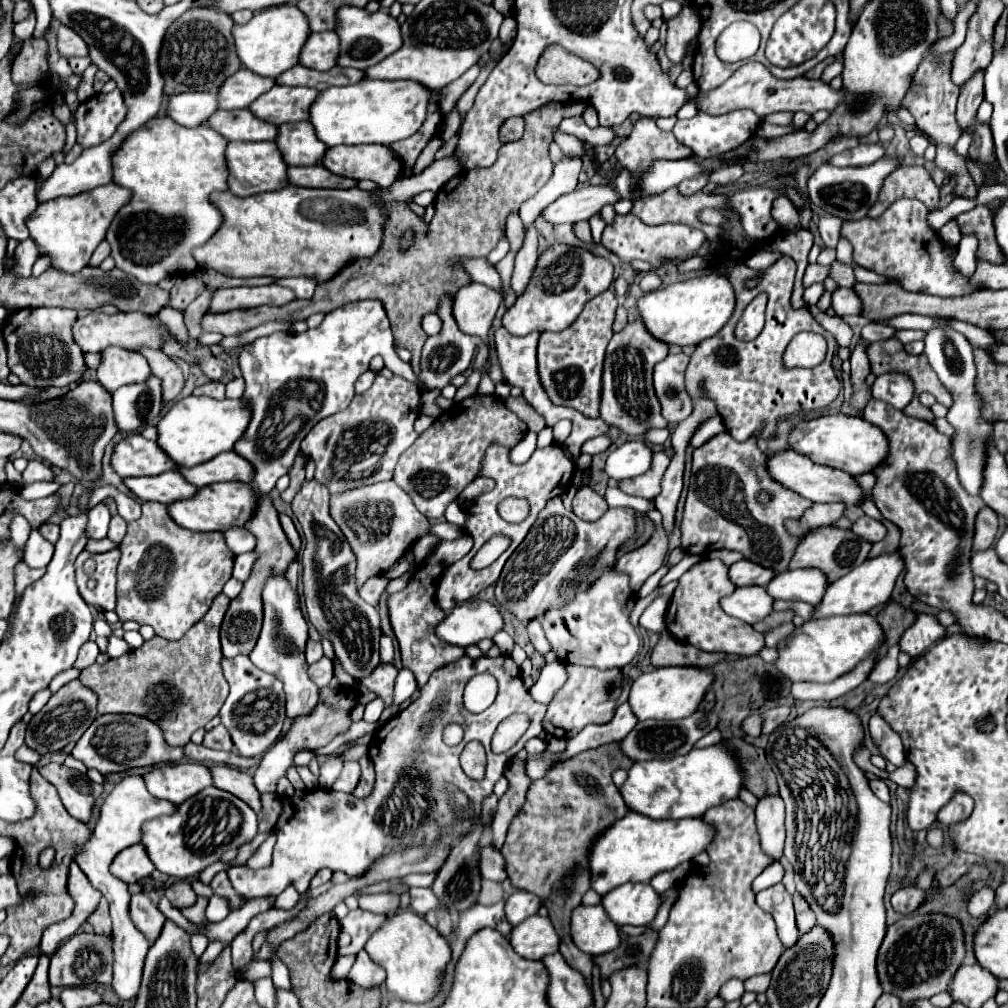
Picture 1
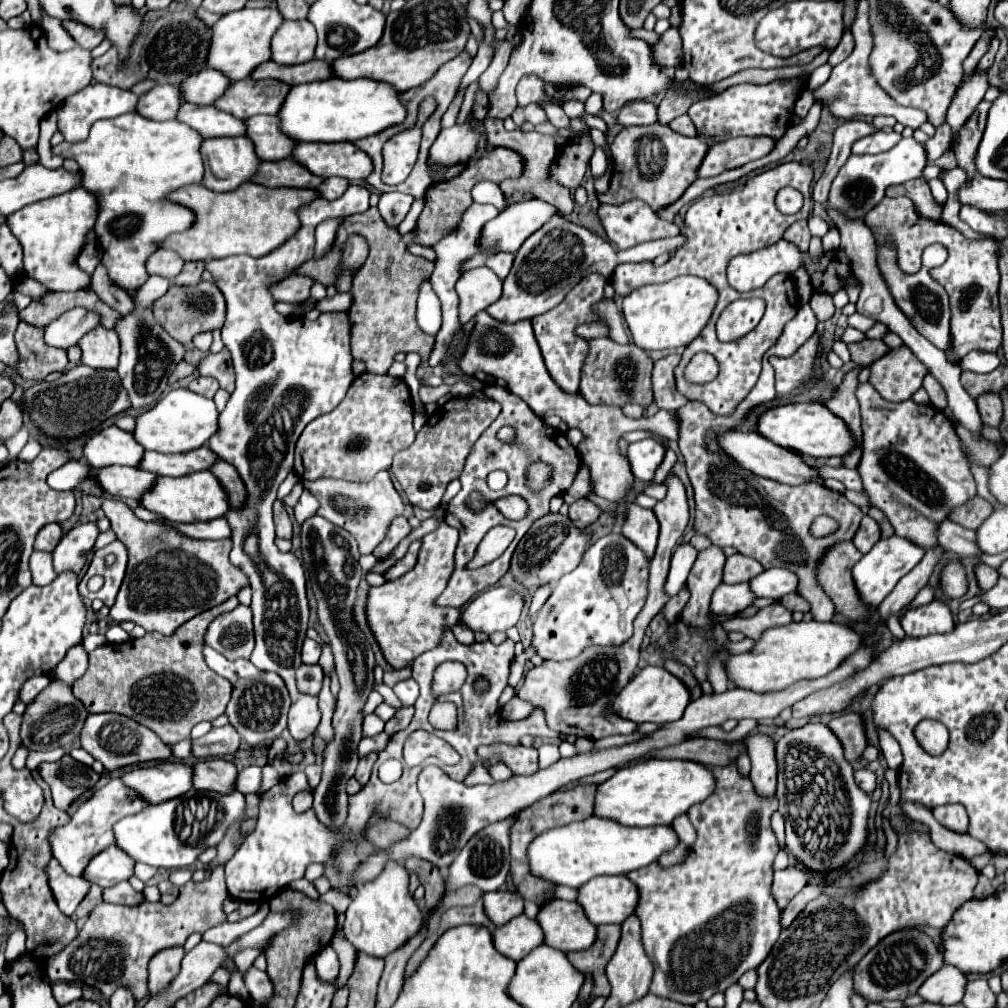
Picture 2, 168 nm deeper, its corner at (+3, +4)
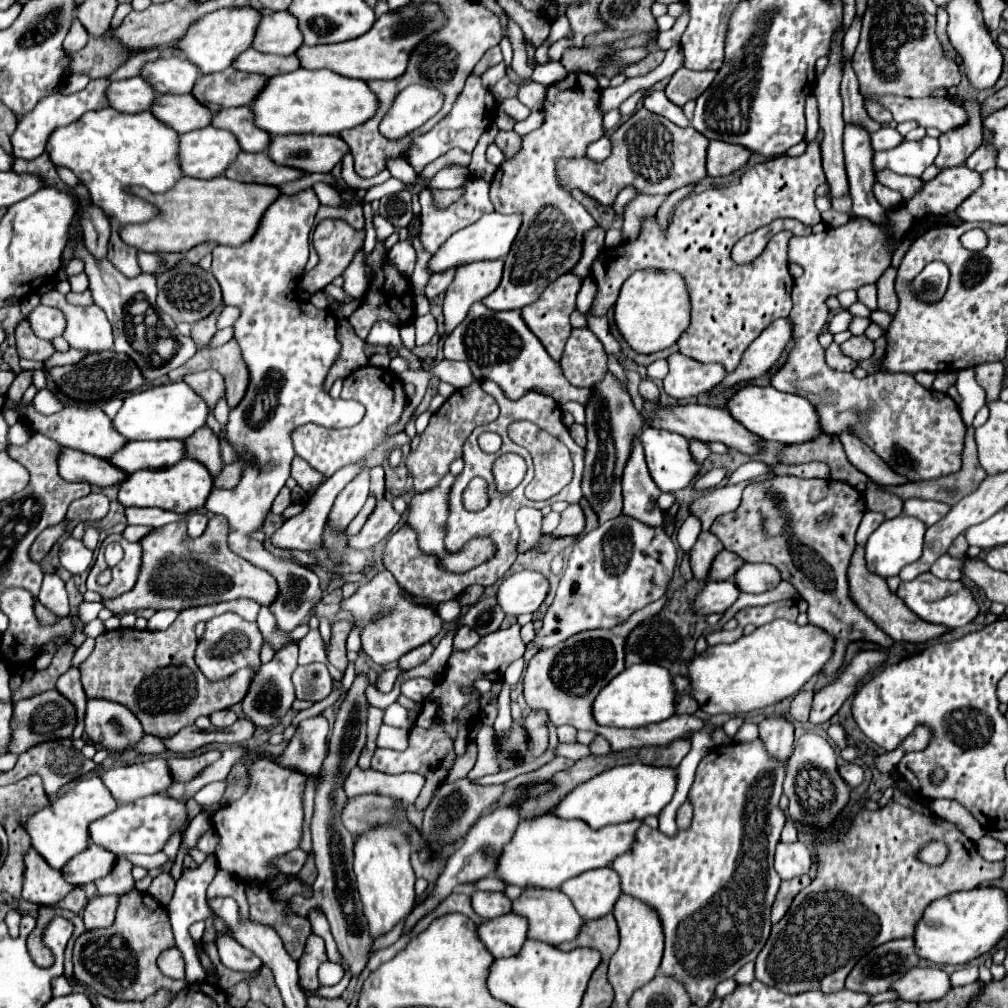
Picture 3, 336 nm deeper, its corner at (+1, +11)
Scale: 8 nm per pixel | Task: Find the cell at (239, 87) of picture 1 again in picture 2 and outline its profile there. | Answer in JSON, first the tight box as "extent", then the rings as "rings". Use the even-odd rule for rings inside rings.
{"extent":[179,69,229,105],"rings":[[[201,69],[195,75],[183,79],[179,83],[179,91],[181,91],[181,99],[187,103],[211,105],[213,99],[217,99],[217,95],[221,95],[221,91],[225,91],[227,85],[229,79],[225,79],[225,75],[221,75],[219,71]]]}

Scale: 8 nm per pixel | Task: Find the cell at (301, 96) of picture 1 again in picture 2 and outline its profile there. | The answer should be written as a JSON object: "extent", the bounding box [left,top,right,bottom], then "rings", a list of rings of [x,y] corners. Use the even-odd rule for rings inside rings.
{"extent":[213,77,289,119],"rings":[[[249,77],[231,81],[225,93],[213,101],[213,107],[237,117],[247,119],[249,115],[277,115],[277,107],[281,107],[281,101],[285,101],[285,95],[289,93],[289,85],[275,81],[275,79],[263,79],[253,81]]]}

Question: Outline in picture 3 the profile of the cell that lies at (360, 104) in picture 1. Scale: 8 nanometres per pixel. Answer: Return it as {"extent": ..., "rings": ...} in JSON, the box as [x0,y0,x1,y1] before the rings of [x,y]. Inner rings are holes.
{"extent":[251,68,379,134],"rings":[[[299,68],[269,80],[265,90],[251,104],[255,124],[265,132],[277,134],[341,134],[375,116],[379,98],[365,80],[353,80],[329,70]]]}

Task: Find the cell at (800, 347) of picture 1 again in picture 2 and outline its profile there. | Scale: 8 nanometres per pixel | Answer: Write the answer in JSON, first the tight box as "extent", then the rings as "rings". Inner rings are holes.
{"extent":[673,305,863,621],"rings":[[[803,305],[797,311],[797,315],[785,325],[775,345],[763,355],[763,371],[759,375],[759,381],[751,389],[751,393],[745,397],[747,407],[743,411],[737,407],[731,415],[715,415],[701,401],[687,401],[673,415],[679,423],[677,443],[679,443],[681,455],[685,457],[687,473],[695,489],[695,503],[697,503],[695,531],[705,533],[711,539],[711,543],[717,547],[735,547],[737,553],[757,559],[765,569],[785,567],[793,571],[799,579],[797,593],[809,601],[813,619],[833,621],[835,605],[817,581],[817,563],[833,545],[841,541],[851,541],[855,537],[863,511],[851,501],[847,501],[845,495],[835,493],[819,483],[801,483],[793,487],[793,485],[781,485],[765,477],[757,477],[751,471],[737,465],[731,457],[727,457],[715,441],[715,435],[719,431],[735,429],[751,407],[775,399],[775,369],[771,367],[769,357],[773,355],[791,357],[815,333],[815,327],[817,327],[817,319],[811,307]],[[765,503],[769,505],[769,509],[765,507]],[[817,515],[829,515],[837,519],[839,531],[835,531],[833,535],[825,539],[813,539],[809,535],[809,525]],[[811,563],[813,563],[813,573],[811,573]]]}

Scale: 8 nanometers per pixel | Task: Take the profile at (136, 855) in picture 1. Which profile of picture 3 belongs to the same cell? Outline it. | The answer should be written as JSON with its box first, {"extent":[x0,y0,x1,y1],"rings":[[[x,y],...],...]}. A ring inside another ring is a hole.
{"extent":[63,844,117,886],"rings":[[[91,844],[85,852],[73,856],[63,866],[63,876],[73,886],[95,882],[95,880],[107,876],[107,872],[111,872],[111,868],[115,866],[115,860],[117,860],[117,856],[113,852],[107,852],[105,848]]]}

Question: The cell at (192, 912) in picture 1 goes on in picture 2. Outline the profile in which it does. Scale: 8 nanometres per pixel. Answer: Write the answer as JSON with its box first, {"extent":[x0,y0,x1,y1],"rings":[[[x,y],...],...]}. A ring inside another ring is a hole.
{"extent":[45,865,229,1001],"rings":[[[219,865],[203,883],[189,881],[187,885],[183,885],[179,897],[171,905],[143,901],[133,907],[119,907],[113,903],[99,903],[91,911],[77,939],[73,939],[73,943],[65,947],[61,955],[49,959],[45,971],[51,981],[81,981],[89,987],[99,989],[107,999],[115,989],[125,987],[131,989],[135,1001],[141,1001],[149,997],[149,959],[163,949],[181,947],[191,933],[205,933],[213,925],[223,923],[223,901],[227,897],[229,893],[223,879],[223,865]]]}

